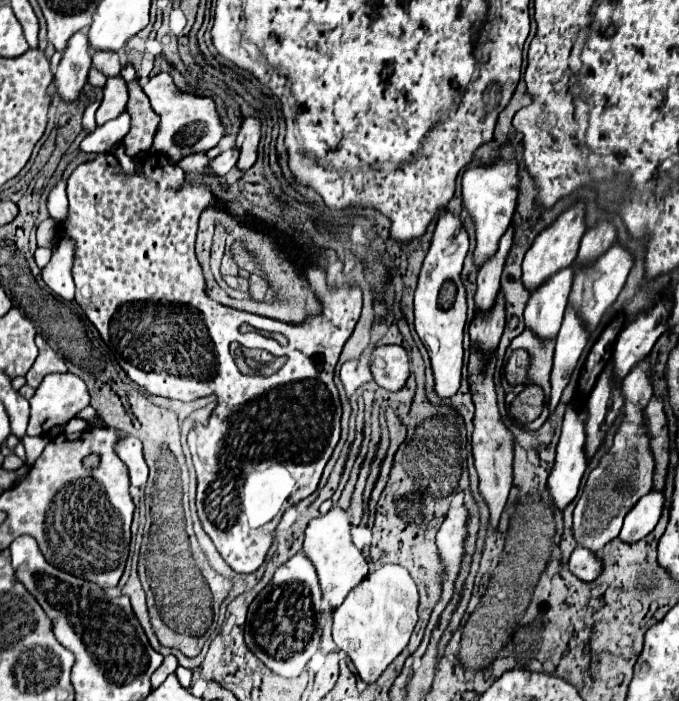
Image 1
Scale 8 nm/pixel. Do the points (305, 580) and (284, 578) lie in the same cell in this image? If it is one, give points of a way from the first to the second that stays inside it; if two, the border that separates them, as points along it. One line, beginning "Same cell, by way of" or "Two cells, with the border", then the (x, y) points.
Same cell, by way of (295, 573)

